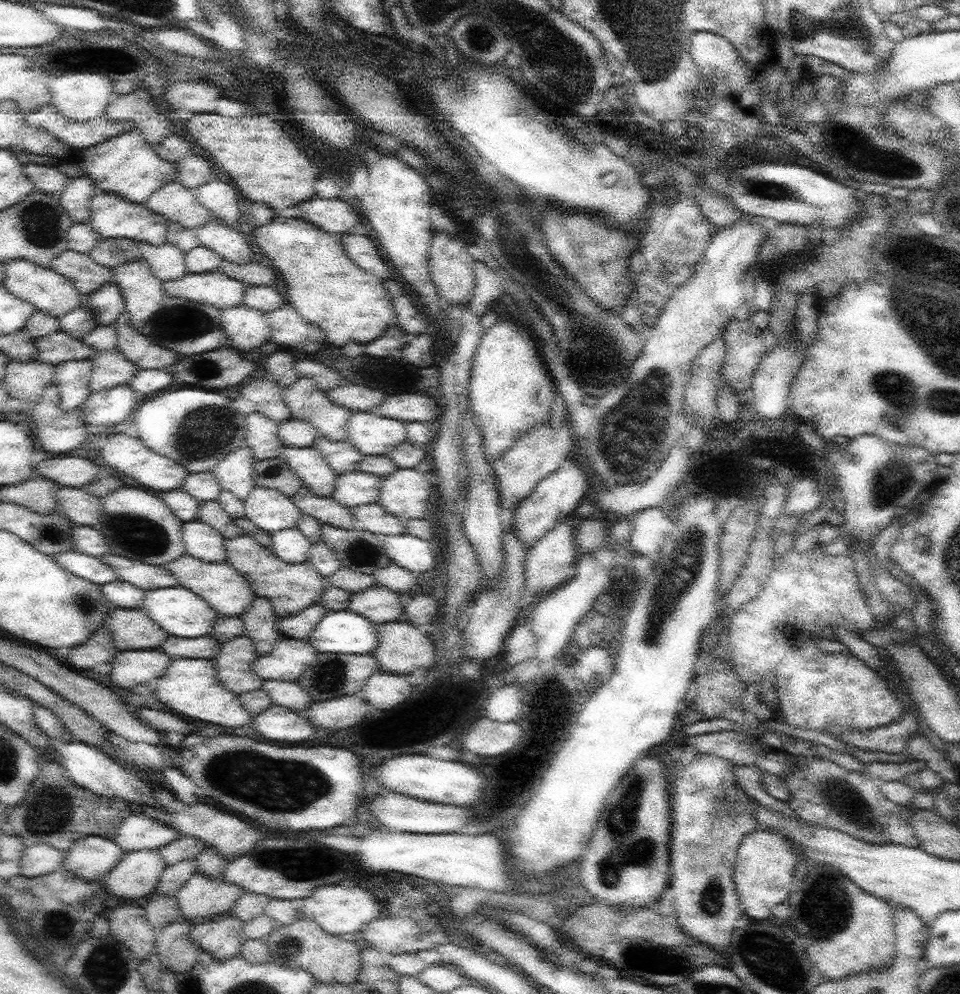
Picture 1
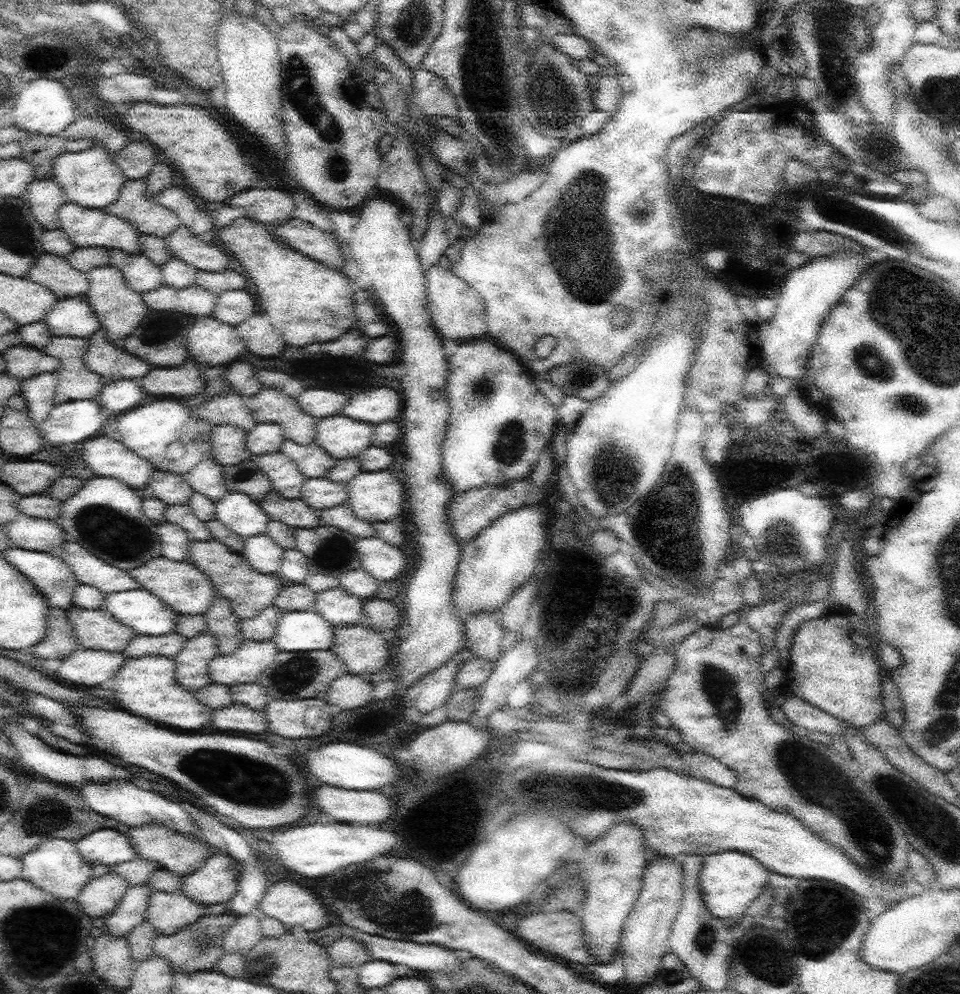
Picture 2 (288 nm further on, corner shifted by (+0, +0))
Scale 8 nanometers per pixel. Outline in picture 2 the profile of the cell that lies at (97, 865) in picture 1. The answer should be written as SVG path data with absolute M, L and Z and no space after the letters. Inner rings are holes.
M53 838L39 844L35 850L25 854L21 862L23 862L23 870L21 870L23 880L33 882L41 890L51 892L55 898L63 898L63 900L77 898L93 878L93 866L85 862L83 856L79 854L77 842L65 838Z

